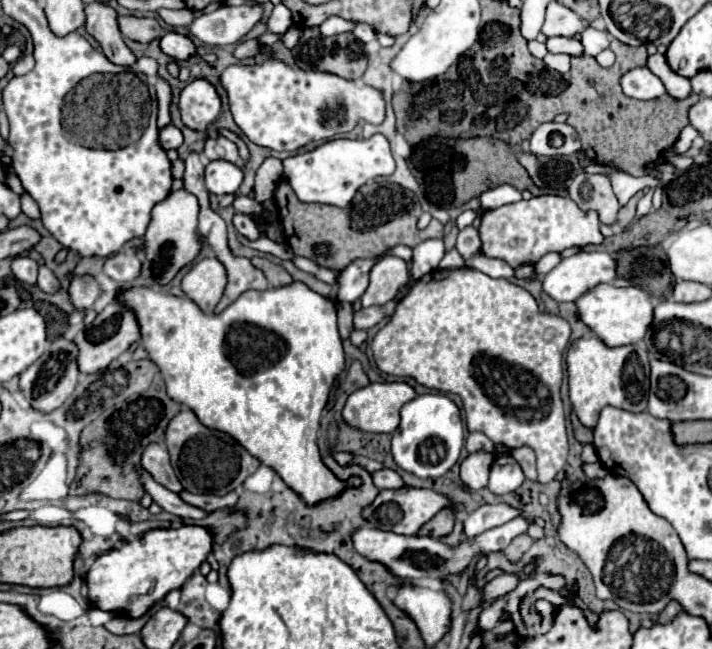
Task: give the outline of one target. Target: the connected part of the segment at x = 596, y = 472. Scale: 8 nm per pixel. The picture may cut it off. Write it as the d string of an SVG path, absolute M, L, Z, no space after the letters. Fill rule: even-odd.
M593 463L593 465L583 465L583 473L589 479L603 479L607 475L607 469L603 467L603 463Z

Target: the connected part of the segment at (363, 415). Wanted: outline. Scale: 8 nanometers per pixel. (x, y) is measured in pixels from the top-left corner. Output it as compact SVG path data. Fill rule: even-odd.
M393 381L393 383L369 383L367 387L355 391L349 395L345 407L343 407L343 419L361 429L361 431L371 431L371 433L393 433L399 423L401 423L401 407L417 397L415 389L409 383L403 381Z

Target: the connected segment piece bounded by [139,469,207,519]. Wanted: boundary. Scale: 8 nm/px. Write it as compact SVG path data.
M139 471L139 481L143 485L143 489L153 497L153 501L167 513L179 515L179 517L191 517L191 519L201 519L207 513L203 509L197 509L193 505L187 505L185 501L181 501L181 497L169 489L165 489L163 485L155 483L155 479L147 473L147 471Z

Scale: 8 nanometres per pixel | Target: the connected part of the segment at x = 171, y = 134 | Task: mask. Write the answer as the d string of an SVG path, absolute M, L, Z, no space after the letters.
M167 125L167 127L163 127L163 129L159 131L159 145L161 145L165 151L169 151L169 149L179 149L181 143L183 143L183 135L181 135L181 131L179 131L177 127Z

